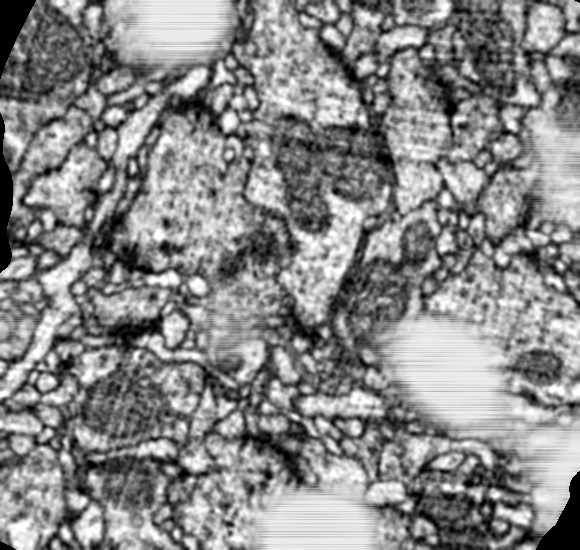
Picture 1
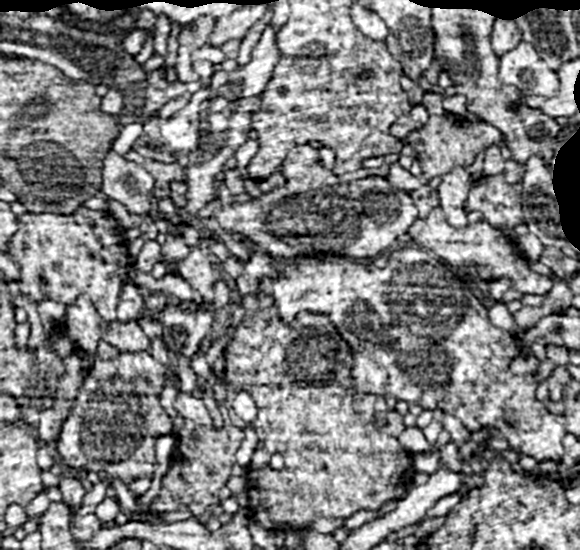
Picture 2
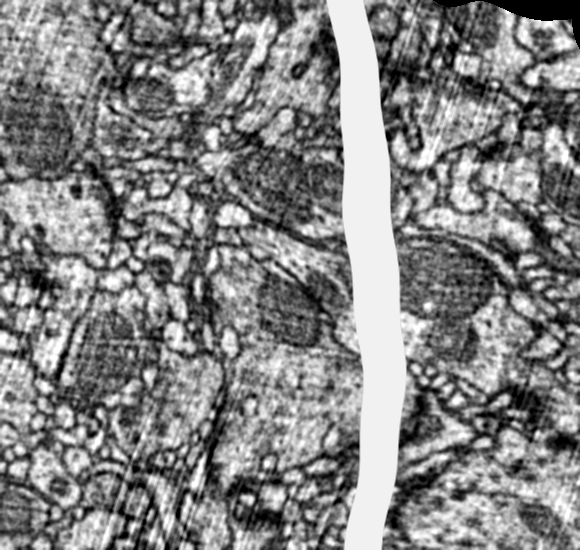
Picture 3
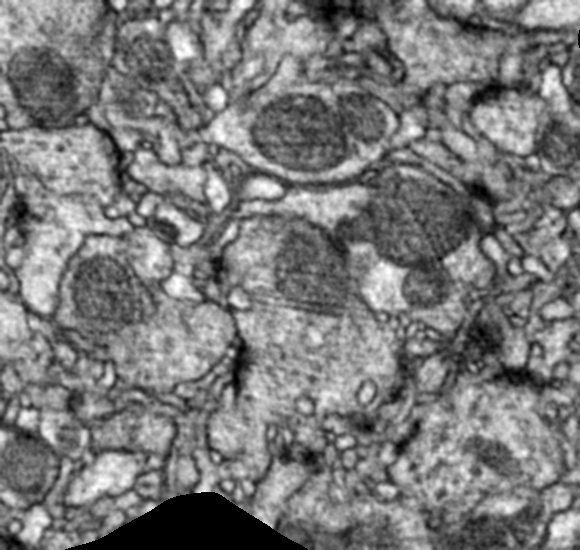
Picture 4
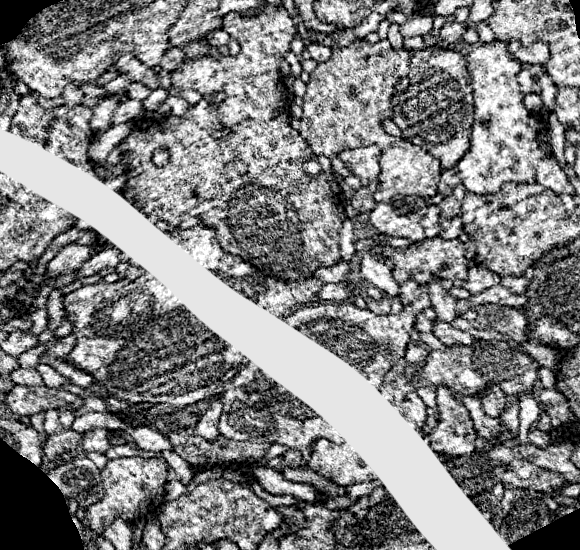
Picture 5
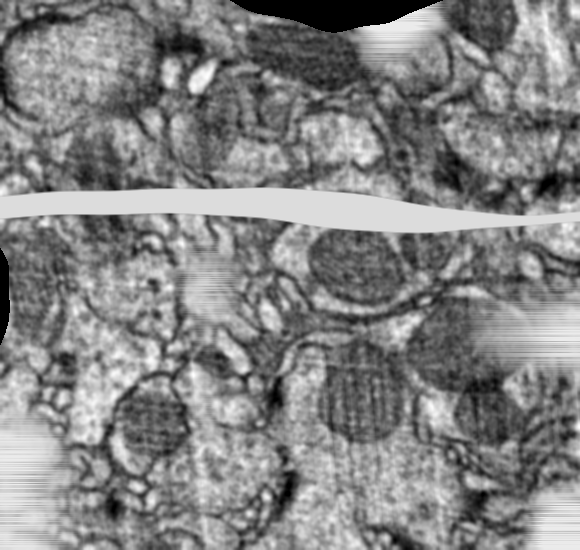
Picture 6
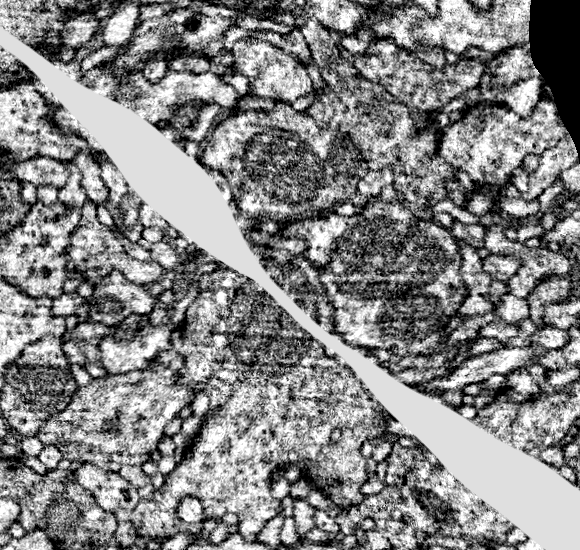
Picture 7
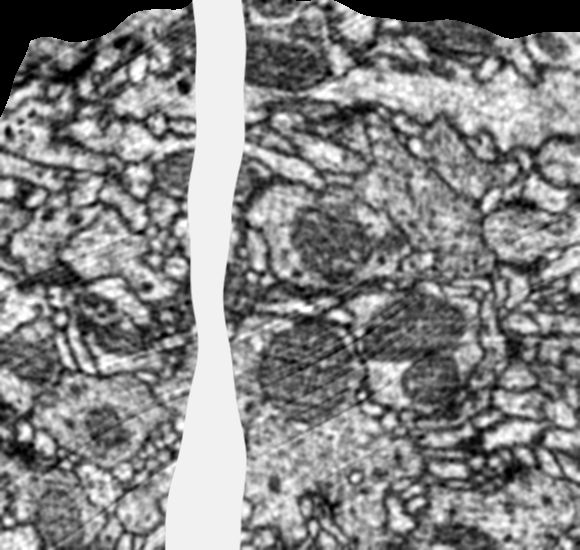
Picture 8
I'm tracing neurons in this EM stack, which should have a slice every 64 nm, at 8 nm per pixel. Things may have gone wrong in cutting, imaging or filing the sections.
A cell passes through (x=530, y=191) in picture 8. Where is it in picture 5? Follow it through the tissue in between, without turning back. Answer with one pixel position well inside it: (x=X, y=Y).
(x=120, y=534)

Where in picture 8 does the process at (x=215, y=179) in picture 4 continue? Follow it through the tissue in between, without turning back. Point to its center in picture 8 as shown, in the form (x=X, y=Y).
(x=179, y=269)

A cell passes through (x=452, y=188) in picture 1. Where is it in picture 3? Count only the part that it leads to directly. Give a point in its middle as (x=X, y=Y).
(x=463, y=171)

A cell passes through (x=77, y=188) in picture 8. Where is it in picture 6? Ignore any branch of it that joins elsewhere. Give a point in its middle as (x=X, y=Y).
(x=180, y=250)

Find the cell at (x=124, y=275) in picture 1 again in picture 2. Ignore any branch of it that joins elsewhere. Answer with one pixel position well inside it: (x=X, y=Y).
(x=211, y=549)

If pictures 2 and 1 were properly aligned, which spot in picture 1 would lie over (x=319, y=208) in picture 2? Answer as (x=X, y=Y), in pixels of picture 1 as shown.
(x=386, y=304)

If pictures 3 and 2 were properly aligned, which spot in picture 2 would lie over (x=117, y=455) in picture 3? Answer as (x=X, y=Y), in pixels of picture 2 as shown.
(x=138, y=516)

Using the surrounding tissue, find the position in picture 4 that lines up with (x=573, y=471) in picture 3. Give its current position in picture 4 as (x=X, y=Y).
(x=524, y=407)

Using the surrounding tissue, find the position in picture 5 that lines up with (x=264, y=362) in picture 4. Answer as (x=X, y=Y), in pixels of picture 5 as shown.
(x=269, y=115)

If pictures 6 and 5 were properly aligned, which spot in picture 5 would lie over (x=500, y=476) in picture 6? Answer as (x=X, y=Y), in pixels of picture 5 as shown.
(x=81, y=284)

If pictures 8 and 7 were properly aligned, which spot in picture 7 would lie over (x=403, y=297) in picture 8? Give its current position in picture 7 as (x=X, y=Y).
(x=364, y=224)

